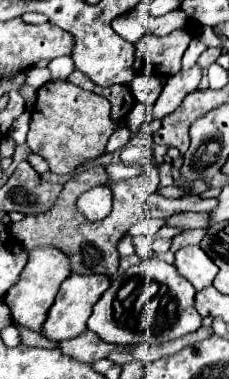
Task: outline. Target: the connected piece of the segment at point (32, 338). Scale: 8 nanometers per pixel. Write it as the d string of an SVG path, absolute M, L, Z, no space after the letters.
M19 326L19 332L21 332L21 338L23 338L23 344L25 344L25 346L41 346L41 348L53 348L53 346L57 346L53 340L45 338L43 334L29 332L29 330L23 328L23 326Z

